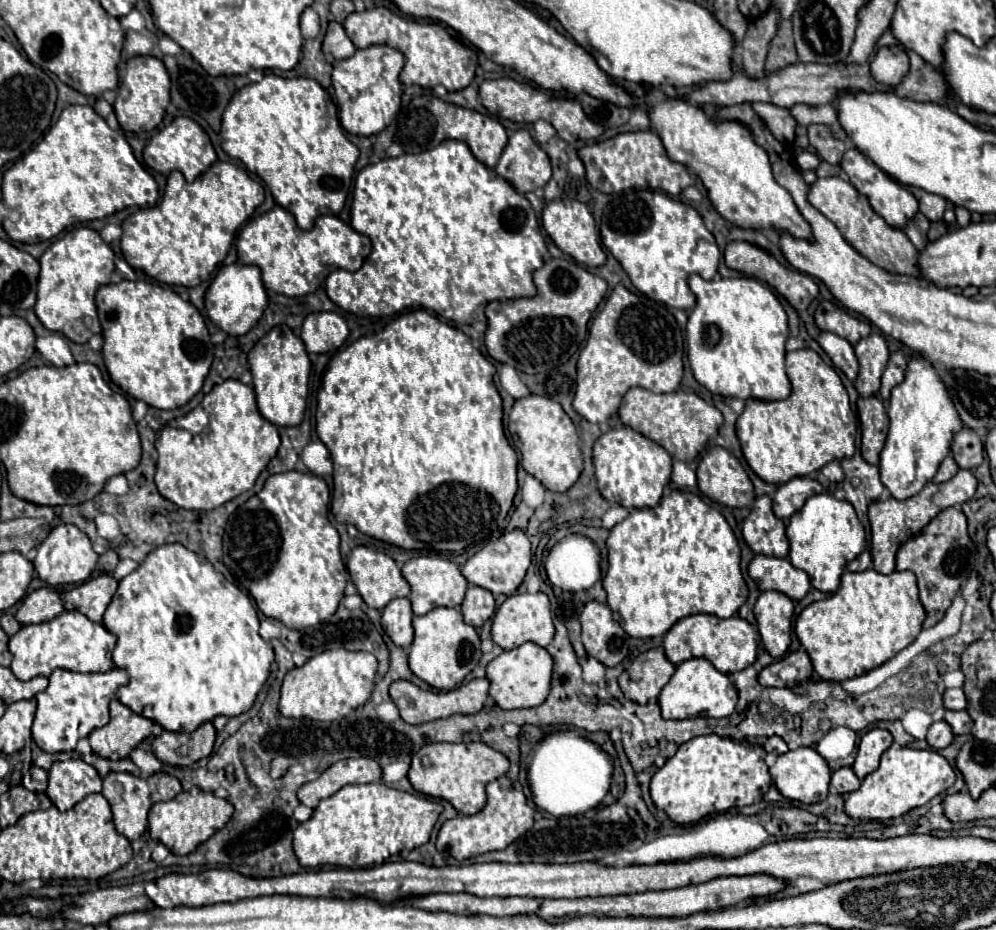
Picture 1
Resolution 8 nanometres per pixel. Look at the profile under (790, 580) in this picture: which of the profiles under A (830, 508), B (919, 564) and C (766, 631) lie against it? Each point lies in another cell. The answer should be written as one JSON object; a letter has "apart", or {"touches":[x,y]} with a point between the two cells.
{"A":{"touches":[800,569]},"B":"apart","C":{"touches":[781,592]}}

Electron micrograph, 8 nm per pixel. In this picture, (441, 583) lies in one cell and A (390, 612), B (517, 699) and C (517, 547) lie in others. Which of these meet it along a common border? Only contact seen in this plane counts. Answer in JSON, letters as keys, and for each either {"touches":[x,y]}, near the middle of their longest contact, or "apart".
{"A":{"touches":[411,605]},"B":"apart","C":{"touches":[464,576]}}

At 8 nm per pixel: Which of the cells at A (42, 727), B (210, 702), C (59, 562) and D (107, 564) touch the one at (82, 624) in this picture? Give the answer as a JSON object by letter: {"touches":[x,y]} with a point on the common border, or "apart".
{"A":{"touches":[80,672]},"B":{"touches":[115,643]},"C":"apart","D":"apart"}

